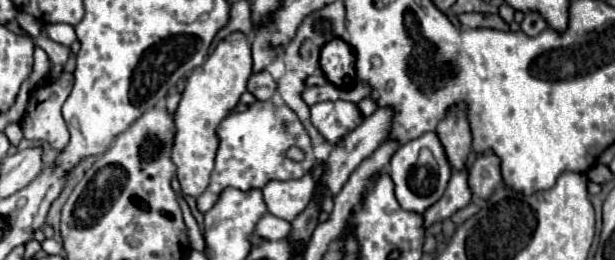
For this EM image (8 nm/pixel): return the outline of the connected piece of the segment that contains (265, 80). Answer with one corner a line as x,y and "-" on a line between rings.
268,71
252,73
248,79
248,91
258,99
258,101
268,101
274,91
276,91
276,81
270,77

